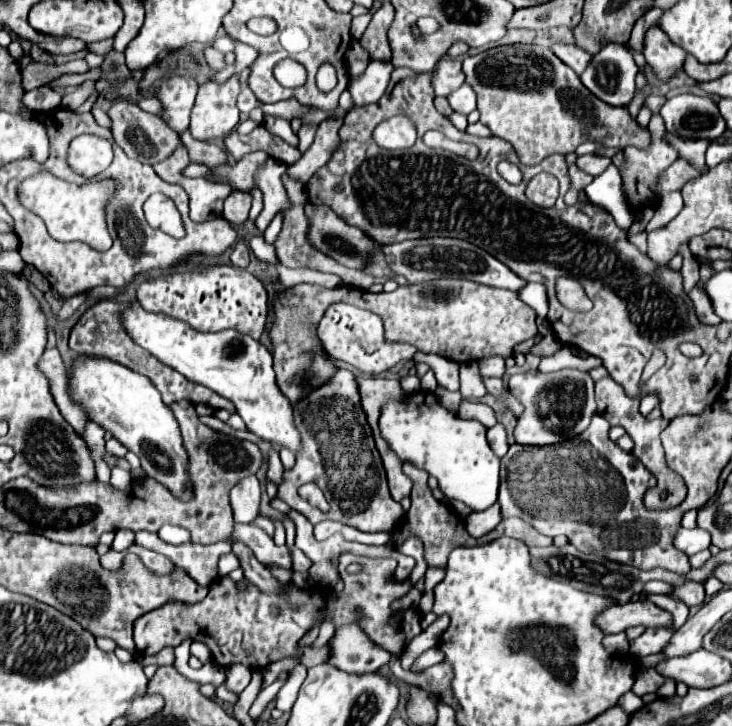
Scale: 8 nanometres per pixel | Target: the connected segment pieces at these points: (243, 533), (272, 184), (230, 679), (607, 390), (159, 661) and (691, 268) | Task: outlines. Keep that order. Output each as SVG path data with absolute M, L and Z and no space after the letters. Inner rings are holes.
M236 525L234 527L234 539L242 539L256 555L256 559L266 565L266 567L284 567L290 569L292 561L290 561L290 553L288 547L276 547L272 537L266 535L266 531L262 531L256 525Z
M268 159L266 167L262 171L258 171L258 189L264 193L264 209L256 219L256 229L260 233L266 231L266 227L270 225L270 221L274 219L274 215L280 209L288 207L288 197L286 197L286 189L282 185L282 175L286 173L286 165Z
M242 663L226 667L226 687L234 693L242 693L248 687L250 677L252 677L252 671L246 669L246 665Z
M610 375L604 377L604 379L600 379L600 381L596 381L596 399L598 399L598 413L600 413L604 419L608 419L610 425L622 425L622 427L626 429L626 433L634 439L635 446L632 453L634 453L634 455L650 469L650 473L656 475L656 479L658 479L657 486L652 490L646 491L643 499L644 505L648 509L650 509L650 507L652 507L652 509L674 507L680 499L686 497L686 485L684 485L684 479L668 467L666 455L661 444L660 433L668 426L670 421L663 417L660 417L659 420L646 421L646 417L642 417L640 411L638 411L640 401L638 401L638 399L630 399L630 397L624 393L622 385L618 385ZM662 490L667 491L667 497L665 499L661 498Z
M164 647L160 653L156 653L156 655L152 655L152 657L144 657L144 655L140 655L140 657L136 657L142 665L148 665L148 663L156 663L156 665L172 665L174 663L174 649L170 649L170 647Z
M680 247L680 253L684 255L684 263L682 263L682 277L684 277L684 291L690 293L690 289L694 287L694 283L698 281L698 259L690 253L688 247Z

